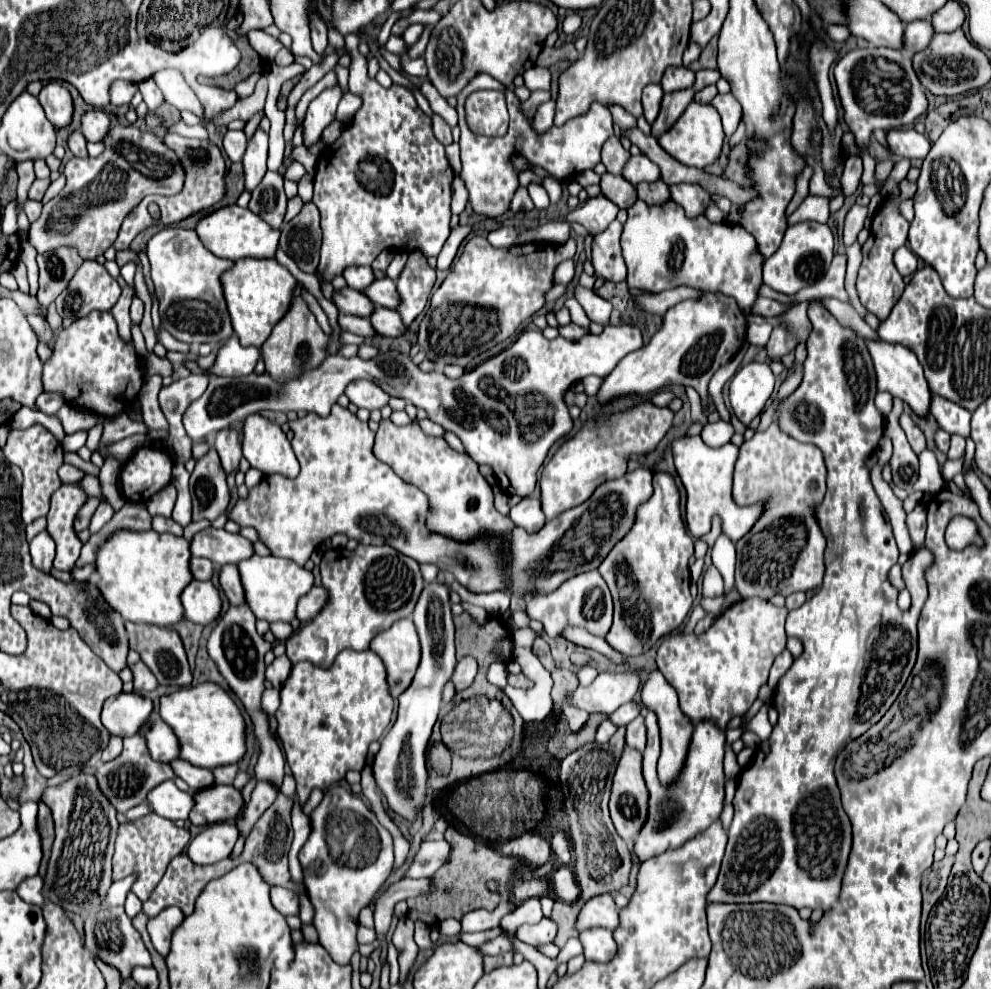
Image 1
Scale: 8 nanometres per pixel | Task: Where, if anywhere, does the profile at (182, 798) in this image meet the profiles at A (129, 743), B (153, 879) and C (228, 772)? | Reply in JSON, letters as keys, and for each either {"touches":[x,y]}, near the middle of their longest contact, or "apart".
{"A":{"touches":[155,786]},"B":{"touches":[163,816]},"C":"apart"}

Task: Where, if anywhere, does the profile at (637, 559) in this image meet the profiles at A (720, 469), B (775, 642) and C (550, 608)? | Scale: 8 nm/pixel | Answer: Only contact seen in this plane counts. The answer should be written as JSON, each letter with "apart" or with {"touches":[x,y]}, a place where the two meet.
{"A":{"touches":[688,529]},"B":{"touches":[664,635]},"C":{"touches":[605,581]}}

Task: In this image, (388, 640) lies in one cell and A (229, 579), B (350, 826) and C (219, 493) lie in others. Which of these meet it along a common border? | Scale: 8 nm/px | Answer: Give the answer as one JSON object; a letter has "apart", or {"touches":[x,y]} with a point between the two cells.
{"A":"apart","B":"apart","C":"apart"}

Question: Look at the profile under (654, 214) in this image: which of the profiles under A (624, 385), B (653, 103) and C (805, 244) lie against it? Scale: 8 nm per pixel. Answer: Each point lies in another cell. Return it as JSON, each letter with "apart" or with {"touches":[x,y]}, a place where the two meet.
{"A":{"touches":[728,296]},"B":"apart","C":{"touches":[761,272]}}

